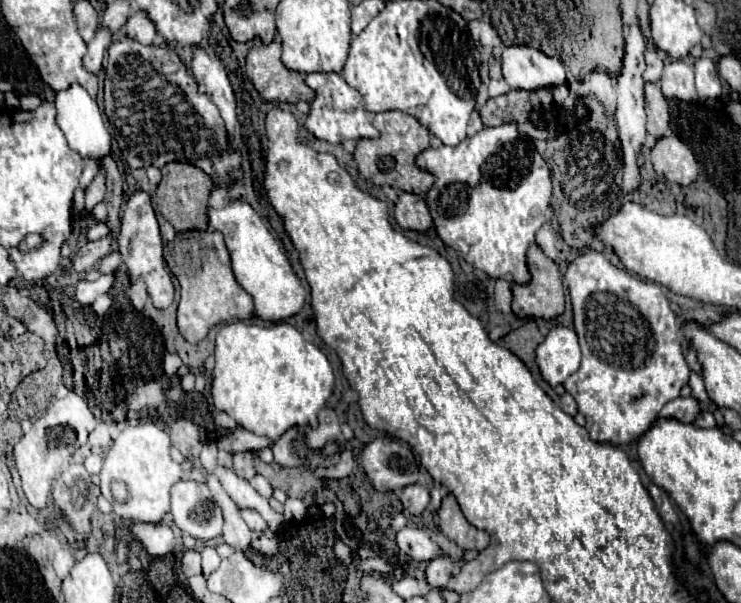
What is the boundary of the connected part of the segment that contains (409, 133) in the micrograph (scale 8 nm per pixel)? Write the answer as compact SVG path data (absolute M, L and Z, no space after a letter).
M399 110L375 114L373 126L381 132L381 136L377 140L359 140L353 152L359 174L375 186L391 186L395 190L413 194L421 194L421 178L423 178L423 194L425 194L433 186L435 178L425 170L421 172L415 166L415 158L417 154L429 148L429 130L421 126L413 116Z

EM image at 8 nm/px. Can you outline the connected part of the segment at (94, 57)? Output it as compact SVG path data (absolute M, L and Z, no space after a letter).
M101 26L95 34L95 38L87 44L87 54L83 58L87 70L91 72L99 72L101 70L101 62L103 62L103 56L105 56L105 50L109 48L111 44L111 32L109 28Z

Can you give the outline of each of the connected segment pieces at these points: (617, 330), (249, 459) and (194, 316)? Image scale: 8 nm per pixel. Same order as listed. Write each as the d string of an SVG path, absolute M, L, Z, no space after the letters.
M589 252L575 258L565 274L573 314L575 332L583 352L581 366L571 374L563 386L575 398L579 412L585 416L587 432L595 442L609 442L615 446L639 438L657 418L661 408L679 396L679 390L689 382L689 364L683 352L683 338L679 338L677 318L669 300L655 282L641 280L623 268L613 266L603 254Z
M245 452L245 454L235 454L233 456L233 470L239 478L251 480L255 476L253 458L255 458L255 452Z
M181 232L175 236L171 256L177 264L175 268L171 268L171 272L181 284L177 324L181 336L187 342L201 342L207 336L207 332L217 324L249 320L253 316L253 298L237 284L233 276L229 250L223 242L221 232Z

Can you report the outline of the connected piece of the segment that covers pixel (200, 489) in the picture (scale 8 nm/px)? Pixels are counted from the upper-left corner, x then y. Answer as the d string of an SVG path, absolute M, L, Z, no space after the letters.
M181 480L173 486L171 490L171 514L175 524L189 536L199 538L199 540L213 540L219 538L223 534L223 514L219 504L211 498L211 492L207 488L207 484L199 484L199 482L189 482L189 480Z

